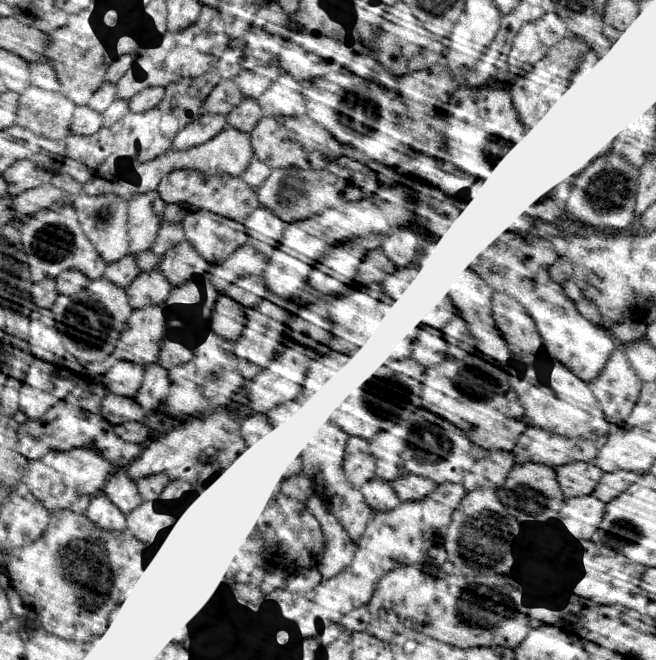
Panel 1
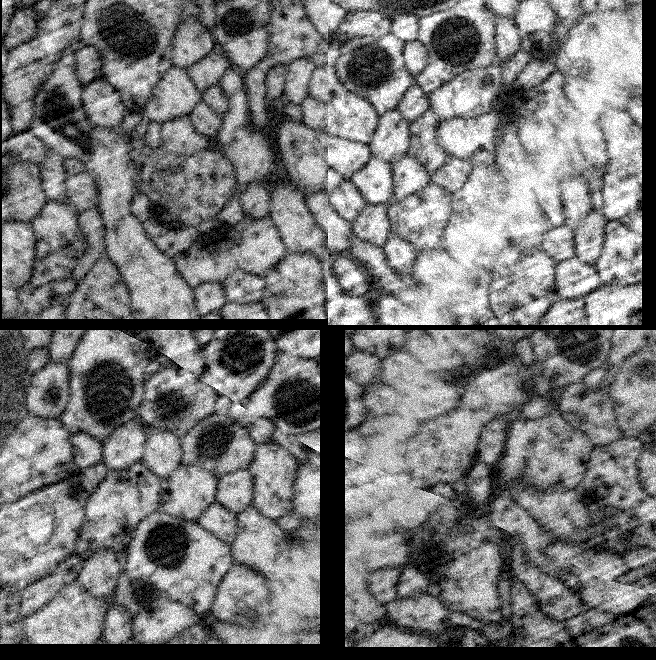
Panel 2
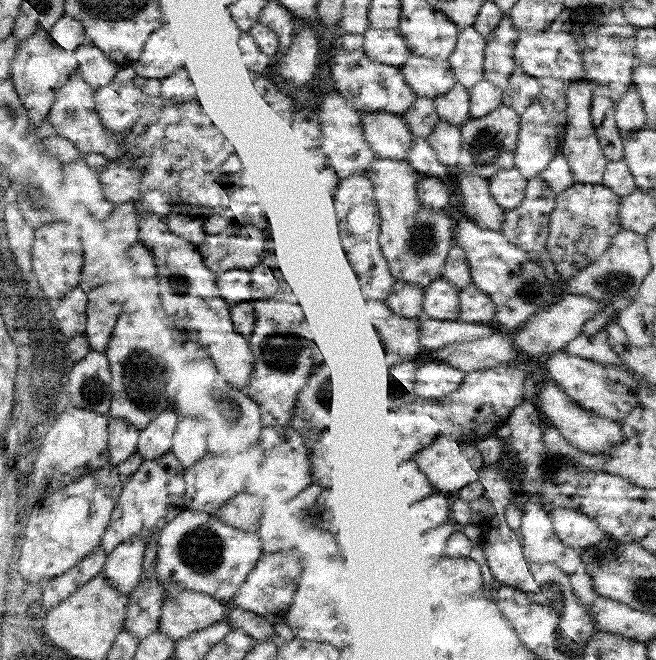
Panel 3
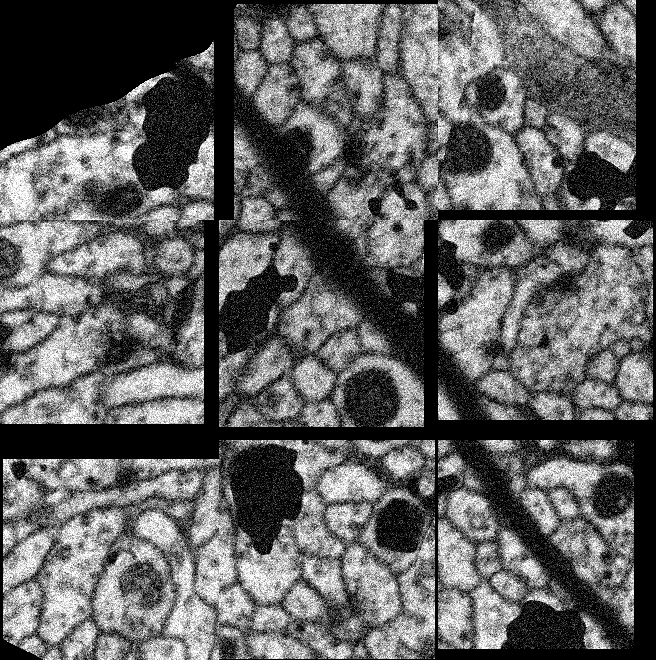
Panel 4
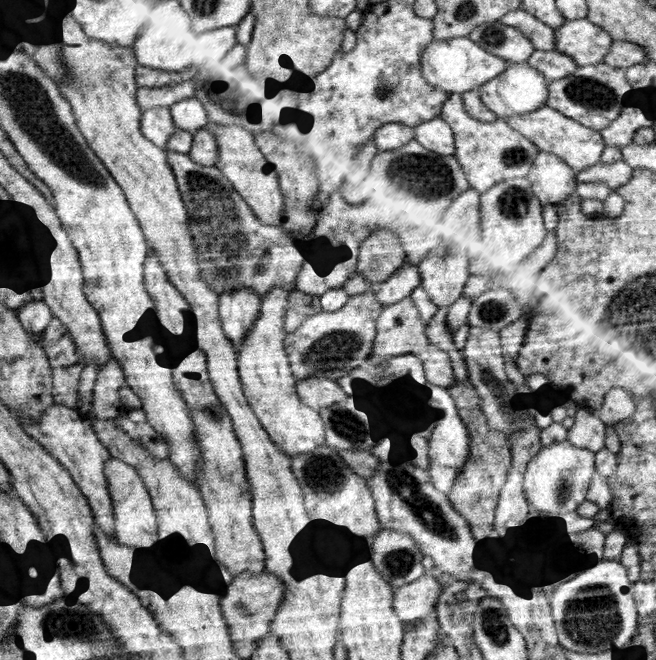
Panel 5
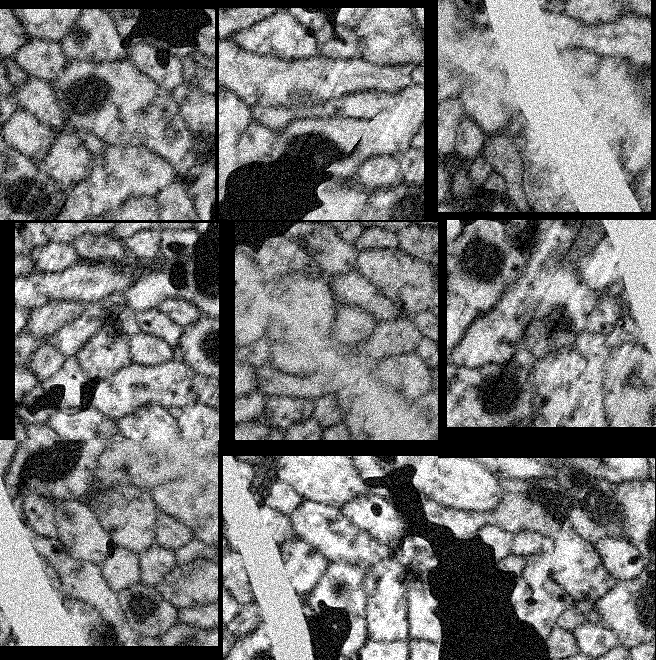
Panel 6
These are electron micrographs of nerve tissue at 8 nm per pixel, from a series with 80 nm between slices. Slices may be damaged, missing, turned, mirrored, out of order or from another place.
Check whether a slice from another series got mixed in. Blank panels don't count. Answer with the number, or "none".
5

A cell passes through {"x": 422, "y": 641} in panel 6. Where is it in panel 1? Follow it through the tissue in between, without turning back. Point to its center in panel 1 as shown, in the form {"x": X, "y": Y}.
{"x": 579, "y": 479}

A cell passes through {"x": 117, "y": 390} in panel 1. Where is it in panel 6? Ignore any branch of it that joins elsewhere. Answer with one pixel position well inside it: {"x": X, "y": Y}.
{"x": 146, "y": 349}

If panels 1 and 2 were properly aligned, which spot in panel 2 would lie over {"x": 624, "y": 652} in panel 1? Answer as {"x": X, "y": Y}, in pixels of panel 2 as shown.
{"x": 35, "y": 536}

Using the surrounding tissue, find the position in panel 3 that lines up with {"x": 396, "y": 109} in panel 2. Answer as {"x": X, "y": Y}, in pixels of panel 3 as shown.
{"x": 470, "y": 30}

